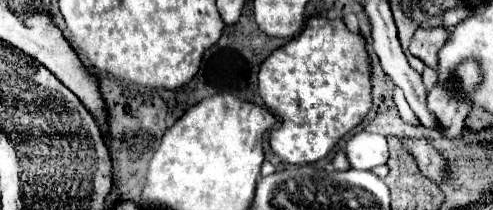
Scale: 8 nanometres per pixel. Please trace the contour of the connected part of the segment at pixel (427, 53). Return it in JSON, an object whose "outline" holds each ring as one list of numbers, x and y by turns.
{"outline":[[420,28,416,30,412,42,410,42,410,54,420,58,426,66,436,68,438,66,438,52,440,46,446,44,450,32,446,28]]}

